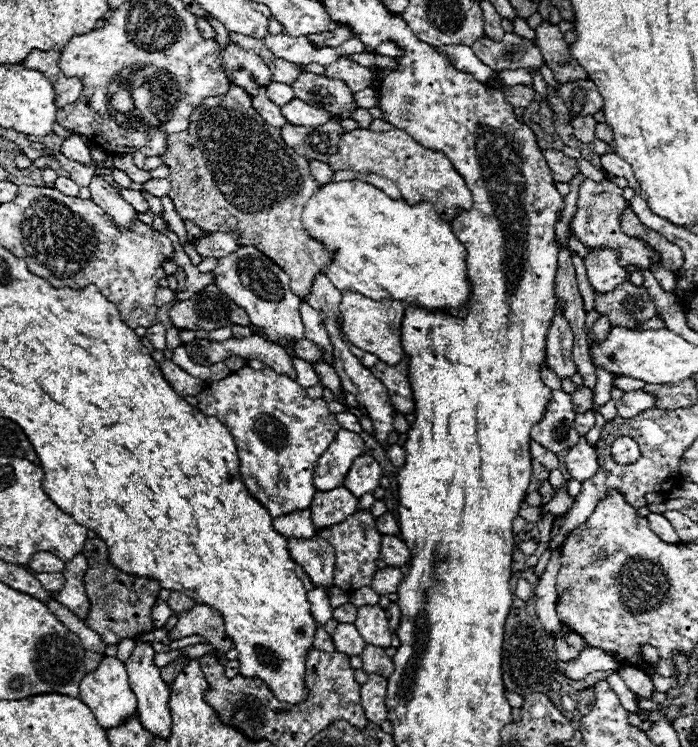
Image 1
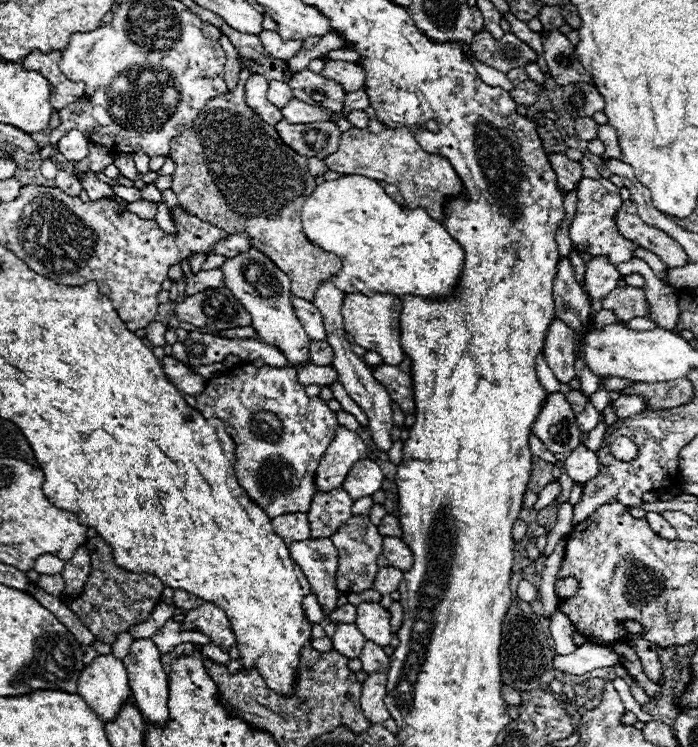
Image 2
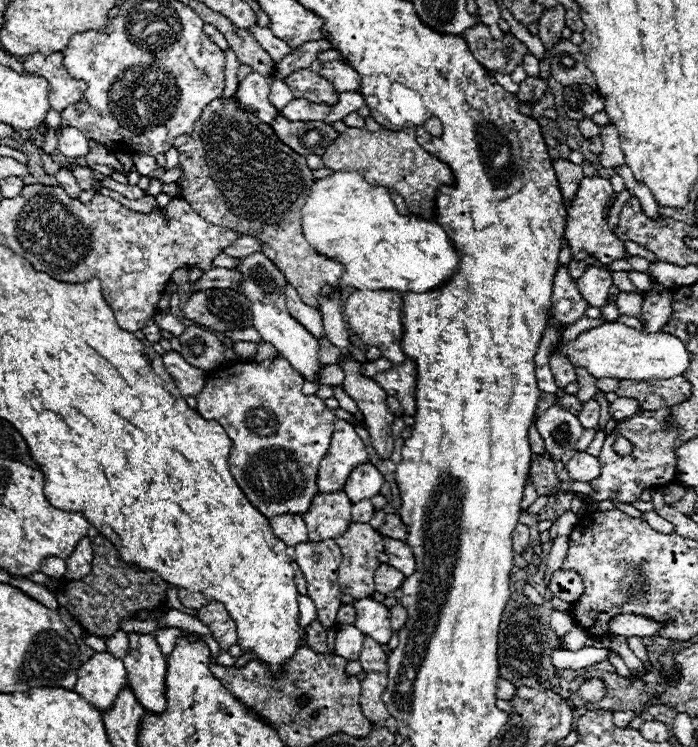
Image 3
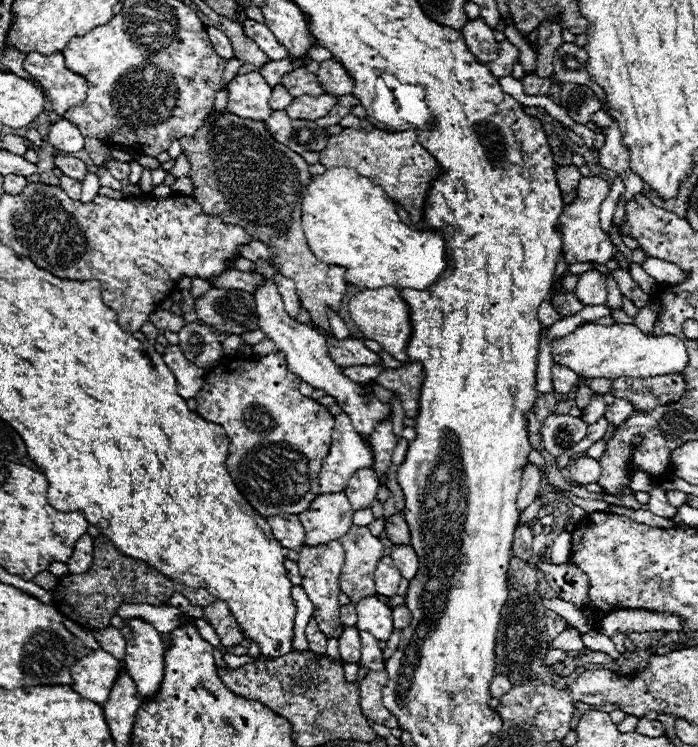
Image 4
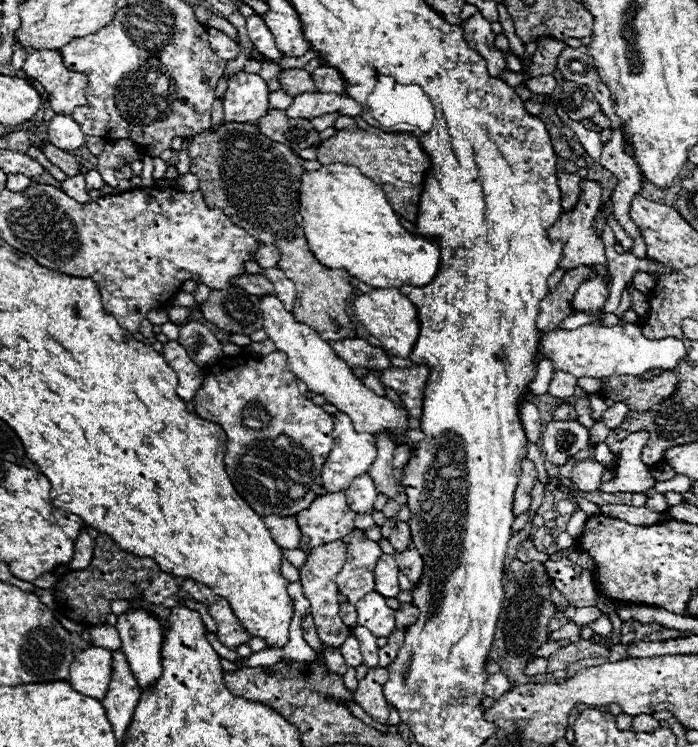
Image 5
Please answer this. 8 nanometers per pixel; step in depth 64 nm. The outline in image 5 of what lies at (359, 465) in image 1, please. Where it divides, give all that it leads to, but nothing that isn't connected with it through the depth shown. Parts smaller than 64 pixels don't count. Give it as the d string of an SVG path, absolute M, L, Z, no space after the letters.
M362 474L352 480L350 488L344 490L344 496L348 500L348 506L356 514L372 514L374 512L374 500L378 496L376 486L368 474Z

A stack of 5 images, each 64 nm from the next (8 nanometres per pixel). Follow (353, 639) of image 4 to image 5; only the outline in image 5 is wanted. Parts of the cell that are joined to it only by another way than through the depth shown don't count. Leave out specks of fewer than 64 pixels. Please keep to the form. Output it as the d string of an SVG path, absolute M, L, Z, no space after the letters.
M352 634L348 636L348 640L342 646L342 656L344 656L344 660L346 660L348 666L354 666L356 668L356 666L362 664L362 652L360 652L358 640Z

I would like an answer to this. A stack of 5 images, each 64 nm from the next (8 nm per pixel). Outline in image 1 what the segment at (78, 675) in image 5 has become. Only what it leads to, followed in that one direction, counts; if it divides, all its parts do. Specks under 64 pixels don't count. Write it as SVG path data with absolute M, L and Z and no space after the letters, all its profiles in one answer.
M104 656L102 662L98 664L98 668L94 672L88 672L82 678L80 698L82 698L82 702L88 704L88 708L94 712L94 716L98 718L98 724L102 724L104 730L118 726L130 714L136 712L136 696L130 690L128 672L124 668L124 662L120 662L118 658L112 658L112 656Z

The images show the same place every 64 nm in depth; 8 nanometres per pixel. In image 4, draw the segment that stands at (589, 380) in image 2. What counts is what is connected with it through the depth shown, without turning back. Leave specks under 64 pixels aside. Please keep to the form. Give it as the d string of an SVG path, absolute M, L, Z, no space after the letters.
M580 378L580 382L578 382L578 386L580 386L580 388L578 388L576 398L574 398L574 400L576 400L576 406L580 408L580 412L584 412L584 410L586 410L588 402L590 402L590 398L592 398L592 394L594 394L590 388L586 388L584 380L586 380L586 378Z

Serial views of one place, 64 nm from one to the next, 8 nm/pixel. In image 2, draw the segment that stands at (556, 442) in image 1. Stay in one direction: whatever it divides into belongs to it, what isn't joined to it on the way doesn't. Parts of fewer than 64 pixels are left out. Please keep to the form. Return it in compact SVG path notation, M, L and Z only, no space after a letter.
M560 392L548 396L548 402L544 404L538 420L532 424L532 432L554 454L572 452L580 444L582 434L570 404Z

